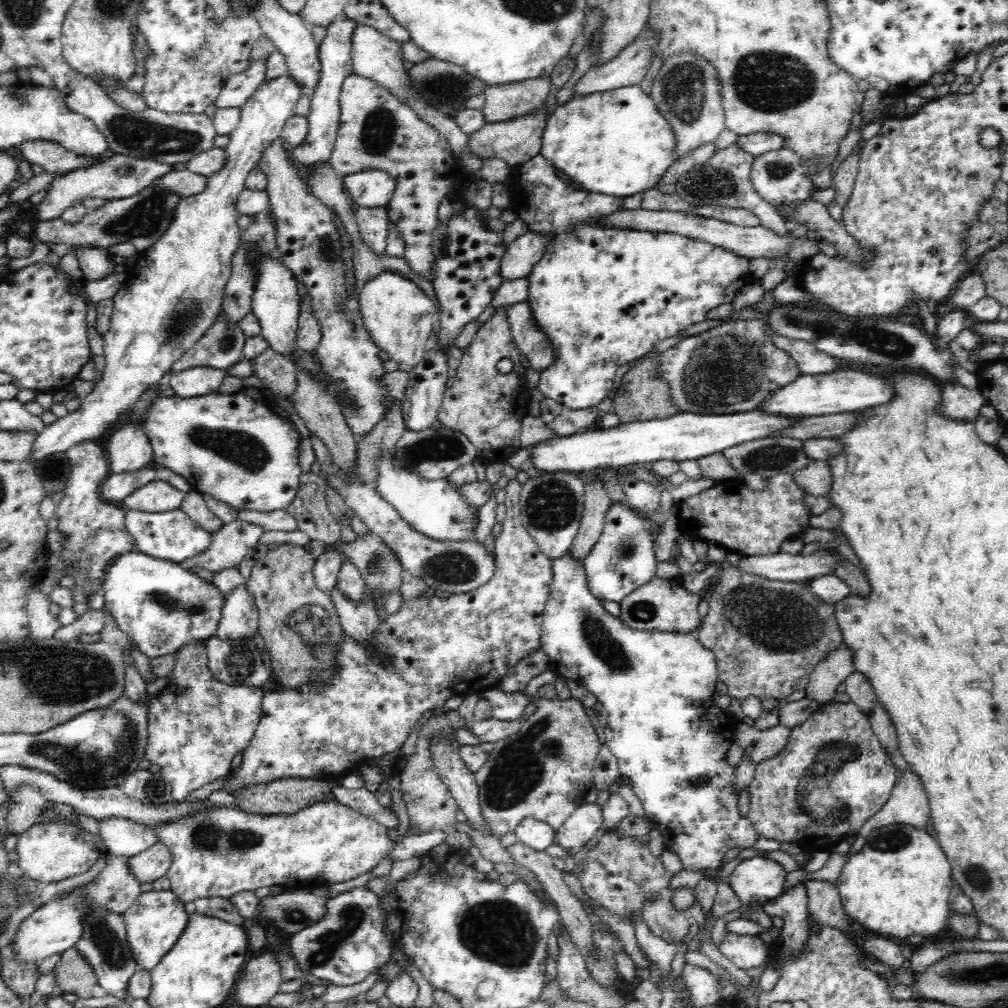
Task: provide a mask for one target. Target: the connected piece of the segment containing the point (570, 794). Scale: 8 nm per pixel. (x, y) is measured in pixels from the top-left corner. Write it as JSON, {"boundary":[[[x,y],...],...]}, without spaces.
{"boundary":[[[573,697],[563,701],[558,698],[538,698],[535,704],[537,708],[534,714],[521,719],[520,730],[496,740],[493,750],[486,754],[486,762],[474,772],[484,829],[493,836],[514,831],[528,817],[547,822],[557,831],[564,820],[583,803],[583,796],[592,786],[593,766],[601,747],[592,715],[584,711],[580,702]]]}

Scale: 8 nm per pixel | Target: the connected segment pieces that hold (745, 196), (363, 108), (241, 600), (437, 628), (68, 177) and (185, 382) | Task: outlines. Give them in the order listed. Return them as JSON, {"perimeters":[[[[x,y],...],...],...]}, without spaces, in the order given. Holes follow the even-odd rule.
{"perimeters":[[[[732,143],[712,154],[712,158],[704,160],[702,164],[694,164],[688,172],[684,172],[675,184],[675,192],[684,202],[695,206],[717,205],[752,211],[758,217],[760,226],[774,231],[778,237],[785,237],[791,229],[790,224],[772,209],[772,205],[764,200],[751,184],[749,172],[754,159],[752,154],[746,153],[736,143]]],[[[356,74],[345,78],[340,108],[339,131],[329,163],[343,178],[360,171],[382,170],[395,179],[395,189],[386,206],[388,220],[404,241],[404,261],[414,273],[433,284],[435,260],[431,246],[433,232],[440,225],[439,206],[445,196],[467,189],[468,174],[436,128],[420,120],[414,109],[372,79]]],[[[242,584],[224,599],[214,635],[222,641],[252,639],[257,632],[257,620],[256,603]]],[[[516,479],[509,480],[505,488],[505,506],[506,506],[506,519],[502,524],[502,532],[500,536],[495,539],[495,571],[493,572],[492,578],[486,584],[479,586],[478,588],[472,589],[471,591],[462,594],[453,594],[447,598],[439,598],[435,595],[433,597],[418,597],[417,599],[405,600],[400,610],[397,613],[388,615],[388,618],[379,622],[377,633],[375,634],[375,645],[373,649],[364,649],[362,645],[356,643],[354,639],[348,637],[345,638],[338,650],[336,656],[336,662],[338,662],[338,672],[336,676],[329,681],[325,687],[312,687],[312,685],[305,684],[299,689],[286,689],[282,688],[279,693],[276,691],[266,691],[263,693],[261,700],[262,714],[259,718],[258,726],[250,744],[247,749],[242,753],[243,760],[240,768],[232,767],[231,774],[233,777],[226,786],[228,792],[234,792],[236,788],[244,788],[248,784],[264,784],[264,782],[270,782],[270,780],[276,780],[276,778],[311,778],[321,780],[336,779],[342,774],[358,773],[370,758],[378,758],[382,754],[388,754],[393,750],[400,749],[402,743],[408,738],[410,730],[414,728],[418,719],[430,708],[441,709],[443,704],[451,696],[464,696],[466,698],[470,693],[482,693],[495,688],[500,679],[511,670],[519,660],[522,660],[524,656],[528,656],[530,652],[534,652],[536,648],[540,647],[540,630],[543,620],[543,612],[547,598],[549,595],[550,585],[553,581],[553,570],[551,567],[551,561],[538,549],[538,546],[534,544],[534,540],[530,537],[530,534],[526,531],[526,528],[521,522],[521,487]],[[382,654],[389,654],[393,656],[392,664],[385,664],[381,662],[380,656]]],[[[113,153],[108,158],[98,158],[94,164],[80,166],[57,176],[46,188],[46,195],[36,206],[36,218],[39,221],[60,219],[61,214],[71,206],[82,204],[86,198],[104,198],[114,200],[134,196],[136,193],[150,187],[156,178],[170,171],[169,164],[155,160],[142,160],[132,156]]],[[[195,366],[170,375],[170,387],[181,398],[204,397],[216,393],[226,376],[225,370]]]]}

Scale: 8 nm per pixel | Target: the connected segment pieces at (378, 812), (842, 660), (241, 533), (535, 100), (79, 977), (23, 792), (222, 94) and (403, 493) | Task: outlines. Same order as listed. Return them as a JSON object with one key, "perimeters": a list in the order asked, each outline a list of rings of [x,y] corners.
{"perimeters":[[[[336,784],[330,785],[328,791],[332,793],[332,797],[336,802],[349,806],[364,816],[373,818],[387,828],[394,828],[399,823],[394,813],[390,813],[382,807],[381,795],[375,795],[366,788],[350,789]]],[[[842,643],[812,671],[804,688],[804,697],[821,704],[833,700],[836,688],[853,672],[852,653]]],[[[234,520],[223,524],[222,528],[211,534],[210,546],[192,558],[179,563],[180,567],[196,573],[198,568],[213,573],[227,568],[238,568],[248,550],[254,548],[263,535],[260,526]]],[[[550,77],[532,78],[486,87],[485,105],[482,110],[486,123],[510,120],[528,114],[546,102],[550,90]]],[[[70,948],[59,954],[59,960],[52,968],[55,990],[76,994],[78,998],[92,997],[92,988],[96,984],[96,975],[84,957]]],[[[30,785],[18,787],[17,791],[8,799],[10,808],[5,818],[5,824],[7,824],[7,830],[14,835],[28,830],[33,824],[40,823],[40,814],[46,808],[53,808],[55,812],[65,818],[70,818],[75,812],[70,805],[47,801],[36,790],[36,787],[30,787]]],[[[259,60],[236,74],[230,74],[215,100],[216,106],[218,108],[240,108],[262,84],[264,70],[266,70],[265,62]]],[[[391,453],[380,460],[376,482],[375,489],[379,495],[386,502],[393,504],[399,516],[423,536],[446,543],[474,539],[479,523],[478,510],[468,504],[458,488],[448,485],[446,479],[429,481],[409,472],[404,466],[395,464]]]]}

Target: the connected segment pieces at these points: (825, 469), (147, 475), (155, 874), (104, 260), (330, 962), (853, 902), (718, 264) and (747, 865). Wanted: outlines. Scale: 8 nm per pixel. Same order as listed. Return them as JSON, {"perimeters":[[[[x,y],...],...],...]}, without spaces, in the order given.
{"perimeters":[[[[811,461],[806,467],[790,473],[796,486],[805,494],[812,496],[828,496],[832,486],[832,475],[826,461]]],[[[152,466],[136,470],[136,472],[110,474],[100,484],[100,499],[120,504],[121,500],[132,494],[132,491],[138,490],[141,486],[146,486],[156,479],[157,473]]],[[[158,841],[148,850],[126,857],[132,877],[140,884],[152,883],[162,879],[172,865],[172,853],[168,847]]],[[[83,246],[75,250],[75,255],[85,281],[104,278],[114,273],[115,264],[110,261],[109,249]]],[[[366,885],[329,897],[325,916],[288,938],[288,954],[298,967],[300,980],[312,975],[328,980],[329,984],[350,986],[362,982],[370,971],[386,963],[393,949],[379,906],[379,899]]],[[[891,824],[881,826],[866,836],[861,850],[848,858],[836,880],[835,888],[845,914],[856,927],[886,940],[904,944],[913,935],[920,935],[927,941],[936,937],[938,932],[946,930],[952,912],[948,900],[953,882],[951,865],[934,837],[914,826]]],[[[540,153],[517,165],[513,174],[510,183],[513,193],[511,210],[517,213],[517,218],[522,220],[530,231],[538,235],[546,235],[544,254],[533,266],[530,274],[526,276],[526,281],[528,281],[526,302],[530,305],[532,319],[538,325],[538,329],[546,335],[546,339],[550,341],[554,351],[554,362],[551,362],[546,367],[546,370],[543,370],[543,368],[538,370],[540,375],[536,389],[544,397],[567,406],[571,410],[588,409],[601,403],[609,397],[613,390],[614,376],[616,376],[618,368],[640,359],[644,354],[648,354],[658,342],[662,342],[665,338],[670,338],[670,336],[678,334],[681,330],[686,330],[692,324],[702,322],[706,318],[707,312],[720,306],[720,304],[724,304],[724,302],[732,302],[739,293],[740,288],[744,288],[744,286],[754,281],[750,274],[750,269],[748,269],[748,259],[740,257],[740,255],[734,255],[734,253],[720,247],[714,247],[708,245],[708,243],[694,241],[690,238],[682,237],[682,235],[674,235],[664,231],[639,231],[616,228],[615,226],[601,226],[601,220],[604,217],[626,209],[623,206],[625,197],[608,196],[607,194],[590,192],[586,189],[576,190],[574,186],[568,186],[569,180],[564,180],[559,170],[554,168],[554,165],[550,164],[550,161],[546,160]]],[[[767,856],[746,859],[736,866],[729,877],[730,886],[742,907],[747,908],[741,911],[739,918],[749,919],[765,931],[770,930],[773,927],[771,917],[760,906],[785,892],[786,877],[782,866]]]]}

